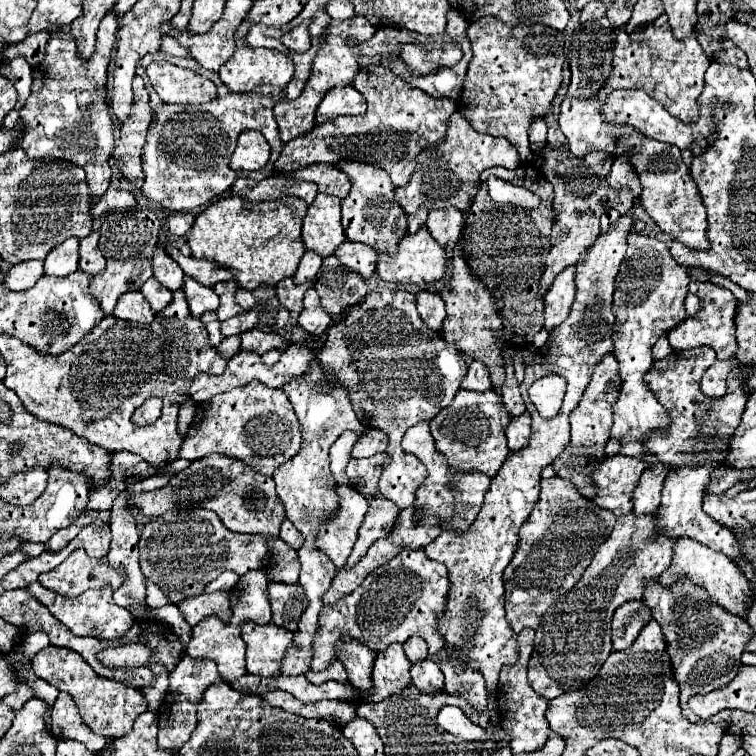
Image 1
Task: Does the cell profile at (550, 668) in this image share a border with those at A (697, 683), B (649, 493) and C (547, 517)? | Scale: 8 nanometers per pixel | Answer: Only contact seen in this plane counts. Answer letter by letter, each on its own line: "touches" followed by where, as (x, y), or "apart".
A: touches (643, 585)
B: touches (643, 513)
C: touches (580, 576)

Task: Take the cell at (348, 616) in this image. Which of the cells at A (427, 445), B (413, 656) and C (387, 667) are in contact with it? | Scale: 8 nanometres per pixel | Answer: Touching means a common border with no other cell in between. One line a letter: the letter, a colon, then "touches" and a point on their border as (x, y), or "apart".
A: touches (373, 571)
B: touches (421, 638)
C: touches (389, 645)

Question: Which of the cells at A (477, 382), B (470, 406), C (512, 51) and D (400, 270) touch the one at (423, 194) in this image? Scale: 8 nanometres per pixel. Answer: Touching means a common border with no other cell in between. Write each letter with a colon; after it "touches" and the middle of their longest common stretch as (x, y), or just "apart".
A: apart
B: apart
C: touches (490, 134)
D: apart

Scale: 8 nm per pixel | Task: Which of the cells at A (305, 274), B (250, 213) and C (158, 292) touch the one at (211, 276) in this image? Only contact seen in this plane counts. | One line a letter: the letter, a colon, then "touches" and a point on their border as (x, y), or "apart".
A: apart
B: touches (213, 262)
C: apart

